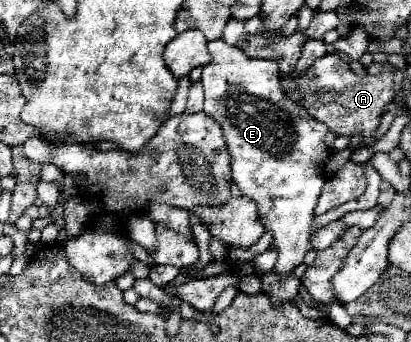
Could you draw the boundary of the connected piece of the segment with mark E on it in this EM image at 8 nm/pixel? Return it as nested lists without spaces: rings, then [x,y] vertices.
[[[223,39],[211,41],[207,49],[211,63],[203,67],[201,75],[205,89],[203,111],[221,125],[231,155],[233,183],[257,203],[261,223],[273,233],[273,247],[279,251],[275,271],[287,275],[303,263],[303,255],[311,249],[309,227],[335,135],[281,93],[277,61],[247,57]]]

